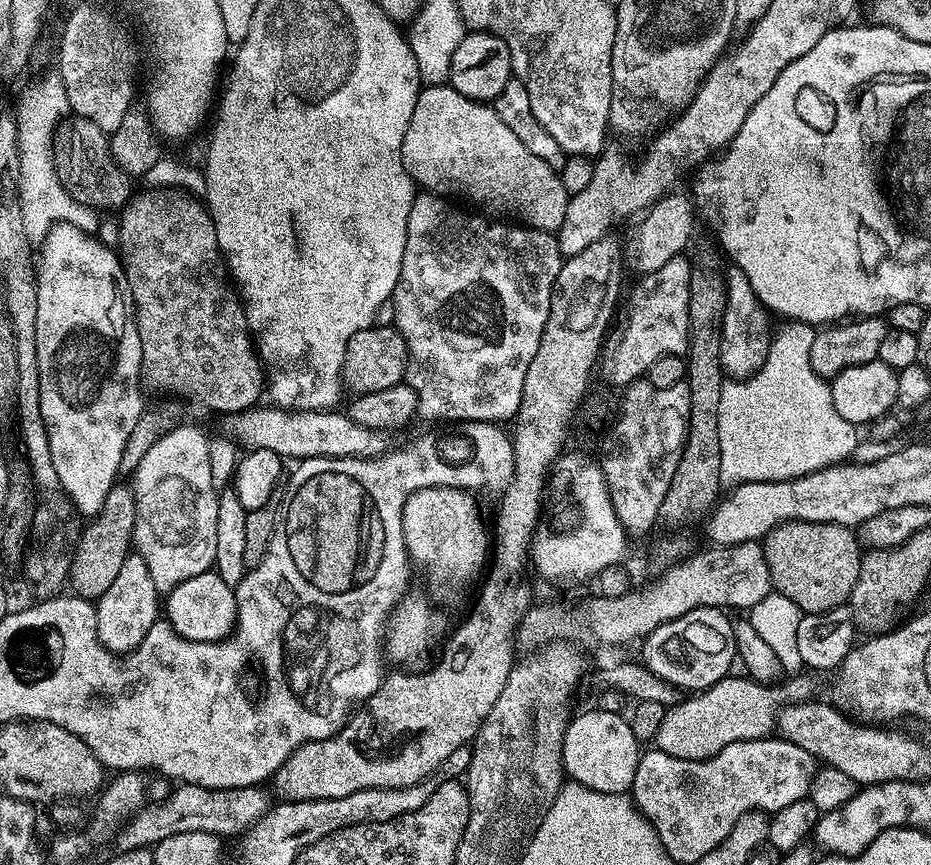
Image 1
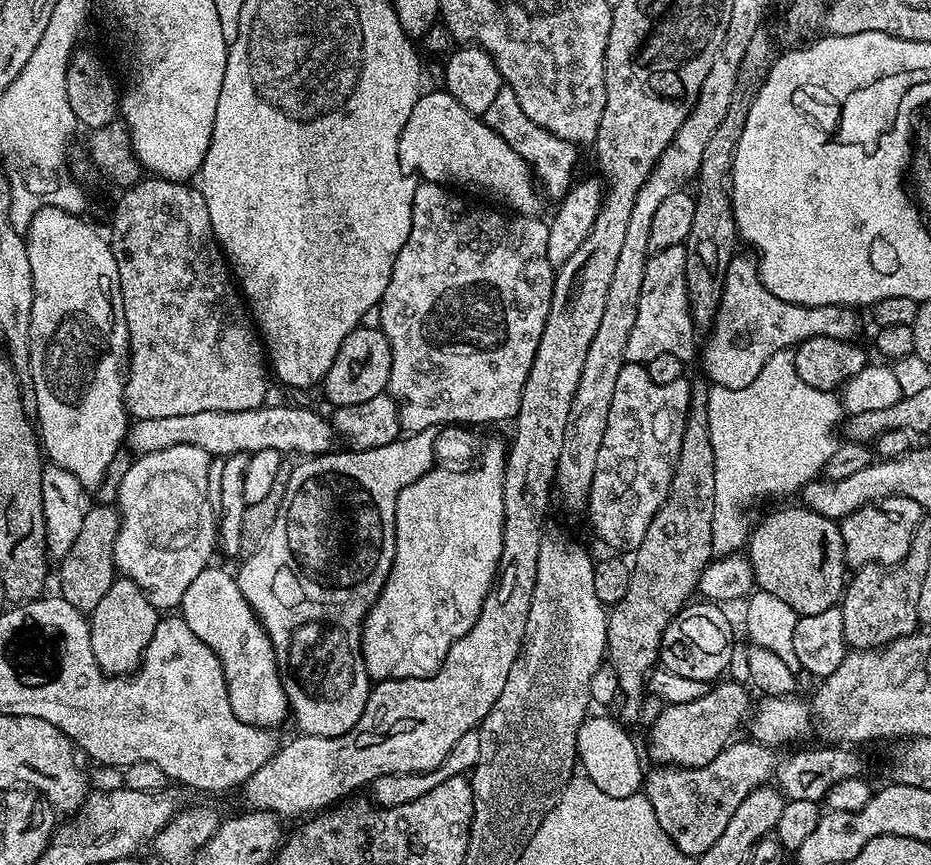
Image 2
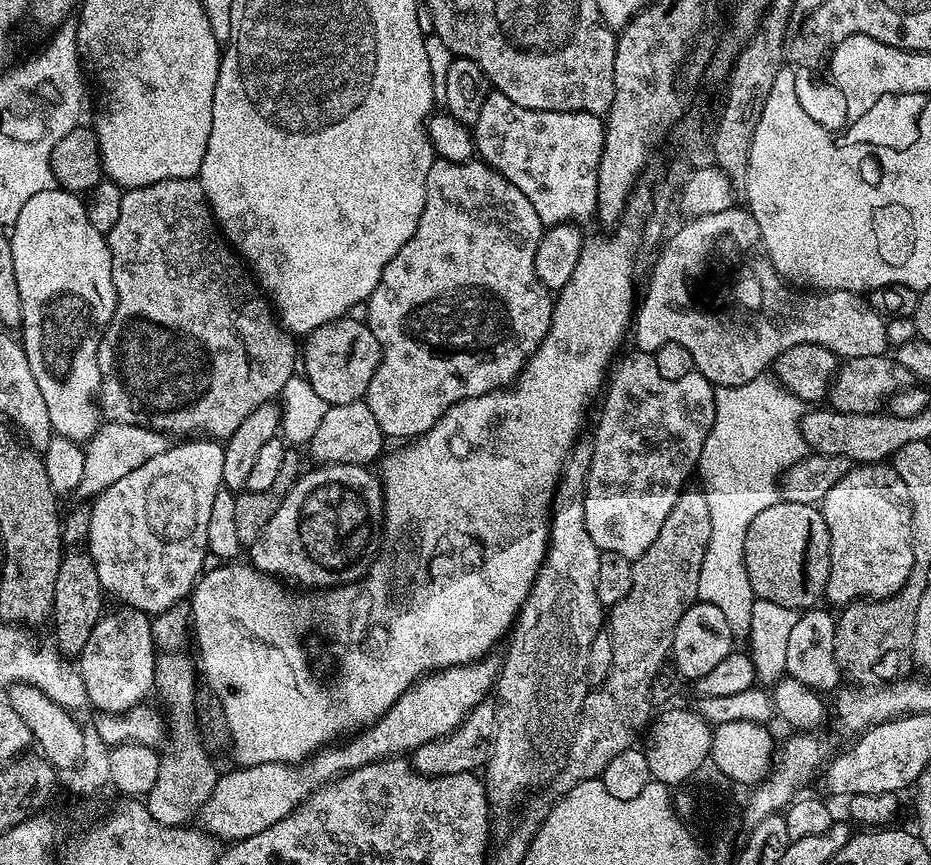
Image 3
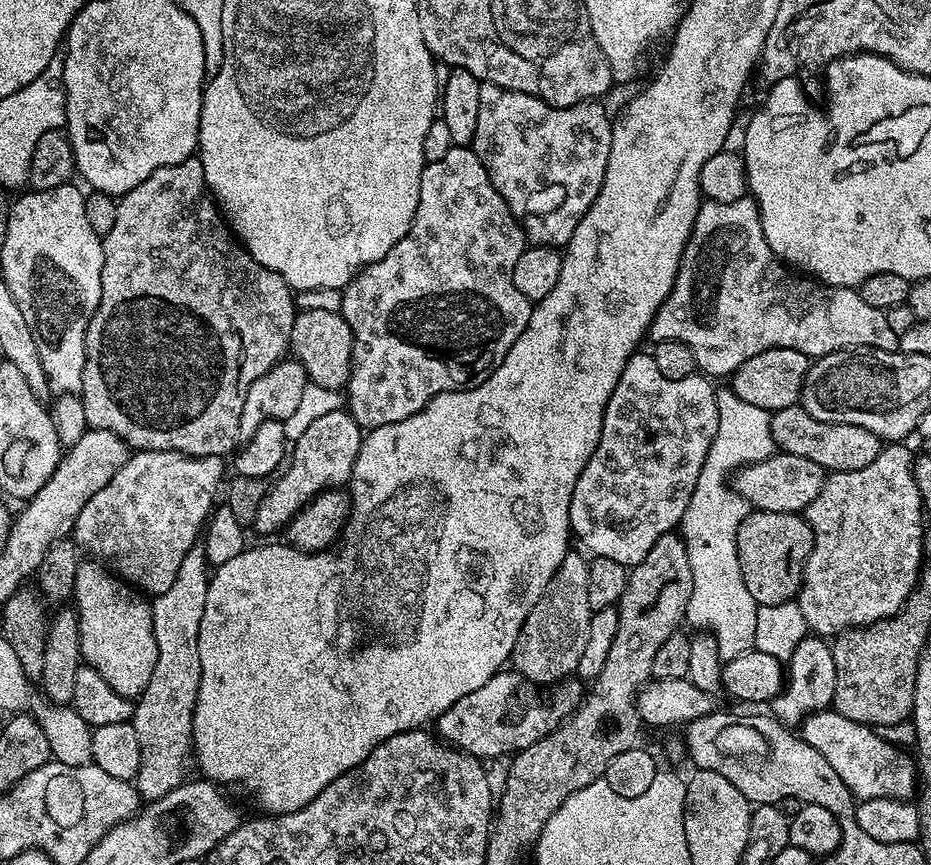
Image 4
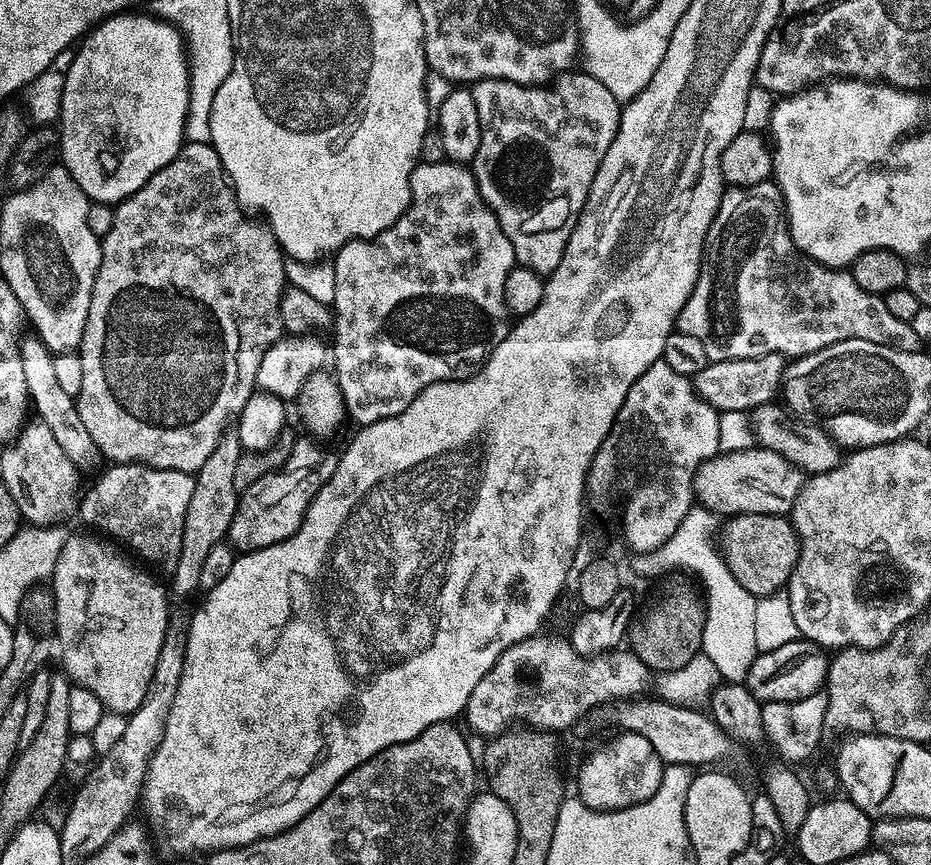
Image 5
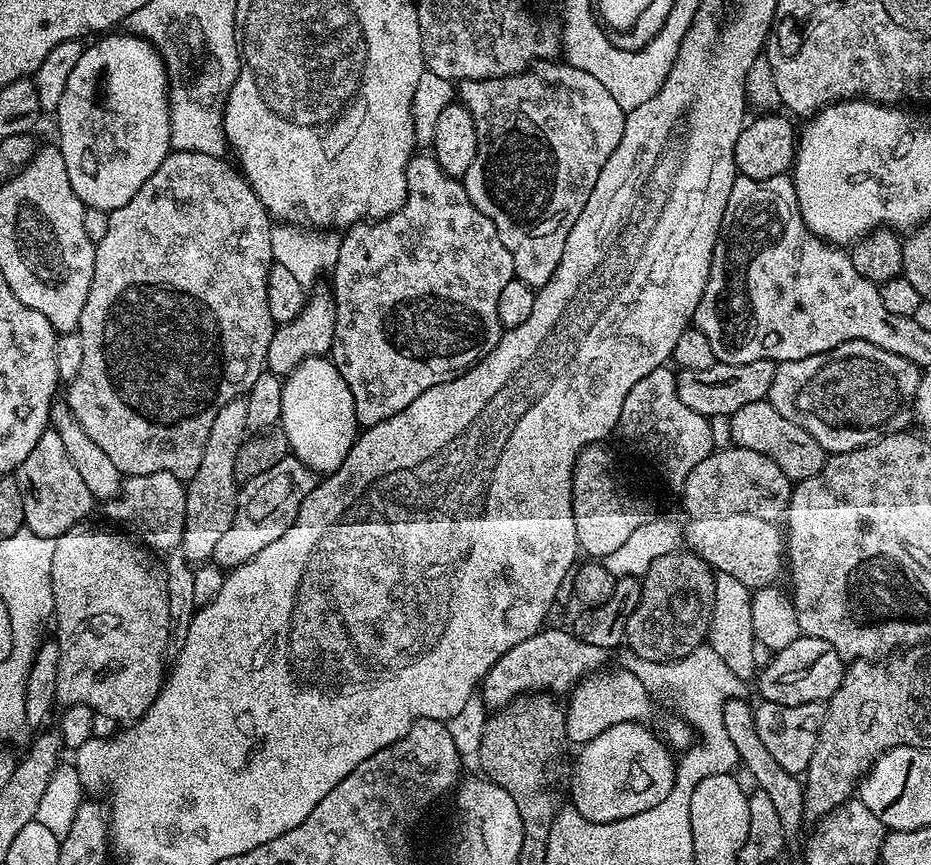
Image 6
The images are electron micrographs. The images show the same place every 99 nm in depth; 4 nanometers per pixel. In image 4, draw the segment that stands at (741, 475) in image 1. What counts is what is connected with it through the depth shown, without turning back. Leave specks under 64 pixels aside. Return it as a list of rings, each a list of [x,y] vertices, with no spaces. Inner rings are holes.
[[[721,387],[716,393],[718,406],[718,430],[702,474],[698,474],[698,486],[690,498],[690,506],[682,521],[682,539],[688,548],[688,561],[694,586],[687,603],[685,621],[696,630],[709,632],[717,642],[720,659],[724,662],[751,651],[755,645],[756,618],[759,605],[754,602],[746,582],[742,581],[738,563],[738,526],[748,517],[750,505],[736,493],[730,483],[734,473],[746,464],[757,464],[777,451],[772,437],[772,417],[762,406],[742,402],[731,387]]]

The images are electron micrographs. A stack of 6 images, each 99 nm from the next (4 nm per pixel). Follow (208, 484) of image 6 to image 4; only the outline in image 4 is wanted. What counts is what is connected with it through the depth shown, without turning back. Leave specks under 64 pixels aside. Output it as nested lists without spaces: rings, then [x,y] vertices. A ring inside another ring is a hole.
[[[203,547],[192,548],[178,566],[178,578],[174,578],[170,590],[151,601],[154,622],[154,642],[158,642],[158,662],[154,662],[154,674],[150,674],[150,686],[135,701],[131,723],[141,747],[141,764],[134,779],[141,801],[151,802],[170,794],[185,783],[188,760],[193,759],[192,723],[196,699],[200,689],[200,659],[198,658],[198,634],[202,626],[202,614],[206,610],[206,594],[210,579],[210,565]]]

